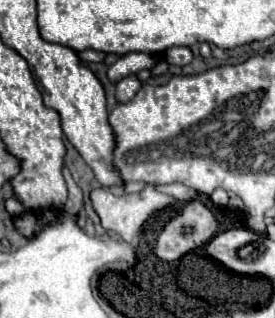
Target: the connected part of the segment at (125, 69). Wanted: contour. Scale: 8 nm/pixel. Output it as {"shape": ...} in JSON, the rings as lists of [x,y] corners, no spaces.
{"shape":[[[131,52],[121,56],[109,70],[107,70],[107,78],[109,82],[117,84],[119,80],[123,80],[125,76],[137,74],[141,70],[149,70],[153,68],[157,62],[157,58],[153,54],[145,54],[145,52]]]}

